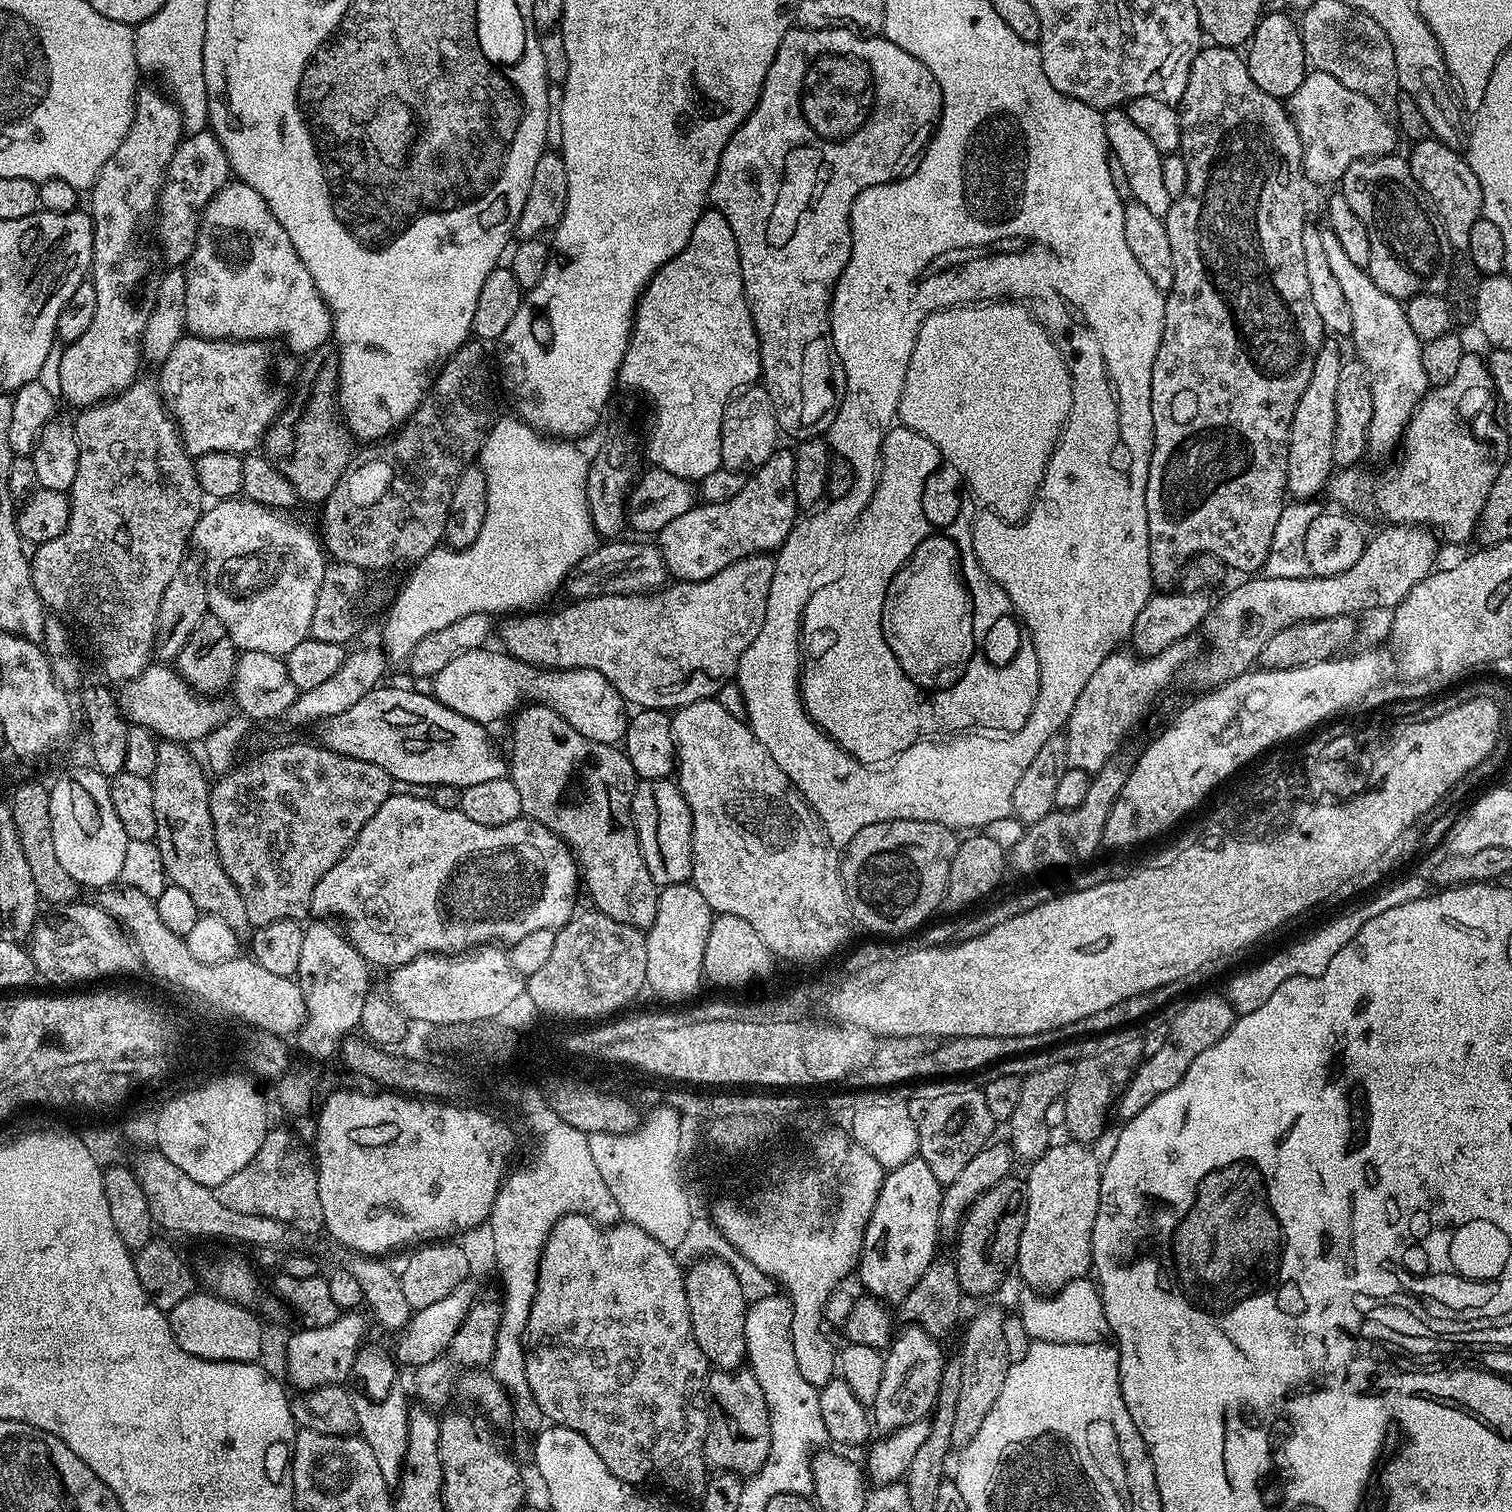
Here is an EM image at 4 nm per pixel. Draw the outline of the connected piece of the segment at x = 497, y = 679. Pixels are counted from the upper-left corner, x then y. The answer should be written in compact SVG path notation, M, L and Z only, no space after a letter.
M488 646L471 648L442 666L434 678L434 695L441 704L485 726L492 726L495 720L502 719L507 712L515 713L521 706L544 704L570 722L578 734L594 742L616 746L623 741L630 719L629 709L618 690L614 690L614 686L598 670L540 668L503 650L491 652L490 649Z

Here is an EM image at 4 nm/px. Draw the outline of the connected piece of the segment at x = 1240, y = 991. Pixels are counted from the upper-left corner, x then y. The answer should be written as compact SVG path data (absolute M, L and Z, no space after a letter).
M1412 876L1409 880L1402 881L1397 888L1392 888L1389 892L1374 897L1369 904L1364 904L1361 908L1356 908L1353 912L1348 912L1345 916L1340 916L1337 920L1322 925L1317 932L1310 933L1305 940L1300 940L1297 944L1292 944L1289 948L1274 953L1269 960L1262 961L1257 968L1248 968L1245 972L1238 973L1229 982L1228 989L1226 989L1226 995L1232 1001L1233 1008L1240 1014L1253 1012L1258 1010L1258 1006L1262 1006L1262 1002L1266 1002L1266 998L1270 998L1270 994L1274 994L1274 990L1278 990L1278 986L1282 986L1282 982L1295 976L1322 975L1326 966L1330 966L1334 954L1338 954L1338 950L1342 950L1342 946L1346 946L1346 942L1350 942L1350 938L1354 938L1354 934L1358 934L1358 930L1362 930L1362 926L1366 926L1370 918L1382 914L1382 910L1390 910L1394 906L1416 899L1421 892L1419 878Z

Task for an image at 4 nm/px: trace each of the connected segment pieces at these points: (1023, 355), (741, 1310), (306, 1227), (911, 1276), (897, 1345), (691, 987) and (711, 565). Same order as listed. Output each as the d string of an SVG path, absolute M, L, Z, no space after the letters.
M1012 299L995 302L973 302L967 306L954 308L941 308L938 312L932 312L922 322L918 330L918 338L914 342L914 350L910 358L910 366L906 370L906 378L902 386L902 394L896 411L899 423L905 428L922 434L939 450L943 463L954 466L958 474L964 480L969 492L977 501L980 500L985 509L999 516L1001 520L1005 516L1012 516L1017 522L1032 511L1032 505L1036 503L1040 491L1040 484L1044 481L1044 475L1048 469L1048 463L1055 452L1057 444L1062 439L1064 425L1068 422L1068 415L1072 409L1072 375L1068 373L1068 366L1064 357L1056 349L1052 337L1044 331L1041 324L1032 317L1031 312L1023 303Z
M711 1258L697 1259L687 1269L684 1289L692 1315L694 1338L709 1365L716 1370L739 1369L747 1357L743 1327L746 1326L749 1303L742 1294L742 1286L738 1286L738 1278L734 1278L734 1272L724 1262Z
M269 1130L258 1154L254 1154L238 1174L226 1178L226 1182L219 1184L214 1191L218 1202L230 1206L230 1210L272 1218L300 1232L316 1232L324 1228L313 1153L309 1149L307 1152L300 1145L299 1138L288 1132Z
M919 1158L910 1162L902 1162L902 1166L891 1169L885 1175L882 1190L874 1206L874 1214L866 1226L858 1261L858 1276L860 1272L860 1280L864 1283L863 1291L867 1295L874 1296L877 1300L887 1302L889 1305L899 1306L906 1298L906 1294L914 1290L922 1274L926 1274L932 1261L937 1259L936 1239L941 1239L942 1236L938 1222L941 1191L942 1185L934 1178L934 1174L930 1174L930 1166L926 1166L926 1162Z
M915 1326L905 1327L903 1331L886 1349L882 1387L878 1390L878 1398L870 1405L871 1419L884 1434L895 1434L902 1426L925 1419L931 1413L936 1407L940 1379L946 1363L944 1352L936 1345L937 1337L933 1333L923 1332Z
M691 882L659 889L658 910L646 932L647 987L664 1000L684 1000L699 990L704 980L706 938L714 919L712 907Z
M777 447L770 459L745 479L742 490L726 502L697 503L658 533L658 549L667 575L682 580L705 580L718 570L747 556L772 554L783 544L798 519L794 494L794 458L791 447Z

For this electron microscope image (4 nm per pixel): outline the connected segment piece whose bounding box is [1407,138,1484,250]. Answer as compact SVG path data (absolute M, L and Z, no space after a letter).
M1439 138L1418 140L1411 145L1412 156L1407 157L1410 170L1418 182L1418 186L1427 194L1431 207L1438 217L1453 249L1467 249L1470 242L1470 230L1474 222L1481 219L1484 210L1484 199L1478 178L1474 174L1471 163L1464 160L1459 151L1445 144Z

